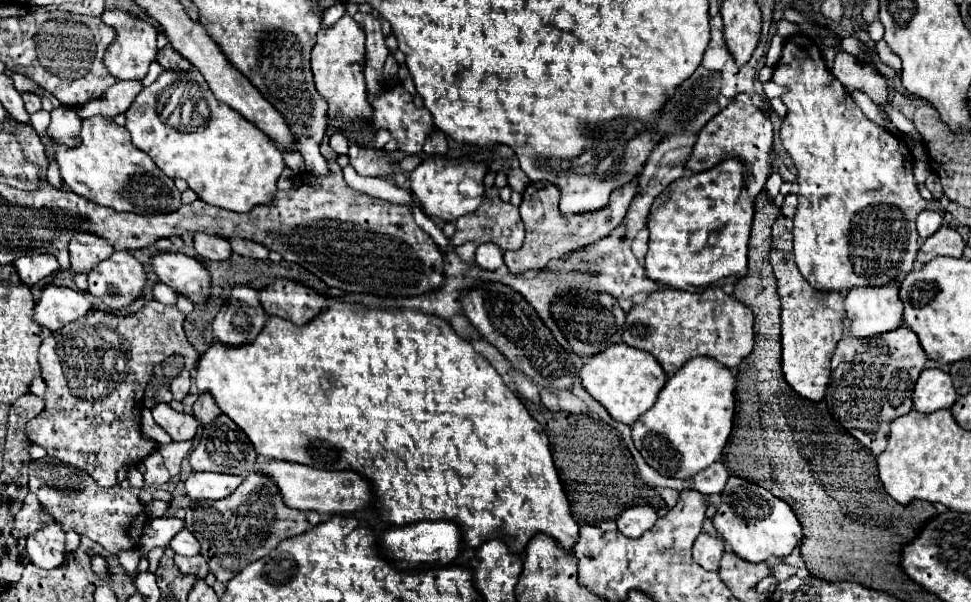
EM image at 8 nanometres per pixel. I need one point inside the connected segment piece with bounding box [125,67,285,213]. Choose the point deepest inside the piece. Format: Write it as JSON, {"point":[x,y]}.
{"point":[229,163]}

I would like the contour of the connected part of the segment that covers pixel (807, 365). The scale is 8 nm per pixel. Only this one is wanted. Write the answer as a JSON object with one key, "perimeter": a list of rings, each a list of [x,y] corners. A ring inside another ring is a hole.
{"perimeter":[[[789,193],[783,201],[781,215],[773,223],[771,267],[777,279],[777,291],[781,297],[781,343],[783,343],[783,375],[785,381],[805,399],[821,401],[831,375],[831,355],[837,341],[843,337],[845,319],[845,295],[821,293],[805,283],[793,257],[793,215],[797,209],[797,195]]]}

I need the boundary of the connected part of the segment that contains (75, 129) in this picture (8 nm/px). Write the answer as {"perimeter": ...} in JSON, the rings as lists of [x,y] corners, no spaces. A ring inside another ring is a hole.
{"perimeter":[[[61,105],[59,109],[51,111],[51,125],[47,127],[47,131],[53,137],[57,137],[57,141],[73,145],[75,139],[79,137],[79,127],[81,127],[81,119],[71,107]]]}

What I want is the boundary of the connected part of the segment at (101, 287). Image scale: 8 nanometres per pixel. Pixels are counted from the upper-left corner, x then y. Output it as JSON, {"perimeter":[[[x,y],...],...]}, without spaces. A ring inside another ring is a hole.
{"perimeter":[[[115,251],[87,275],[89,293],[99,297],[111,311],[121,311],[145,285],[143,265],[127,251]]]}

